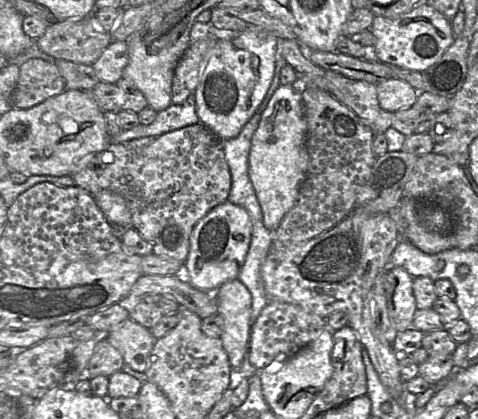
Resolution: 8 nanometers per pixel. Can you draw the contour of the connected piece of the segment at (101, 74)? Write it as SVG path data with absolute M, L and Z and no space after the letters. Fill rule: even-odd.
M112 41L92 67L99 82L116 83L129 62L127 42Z

